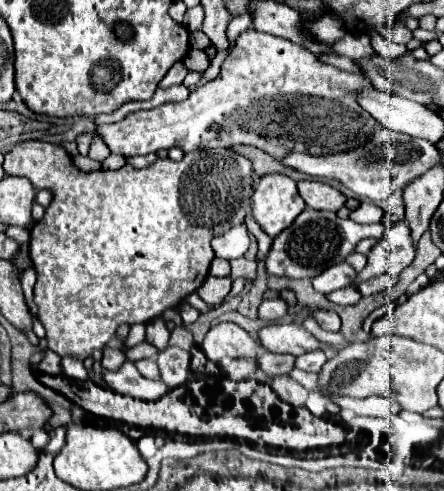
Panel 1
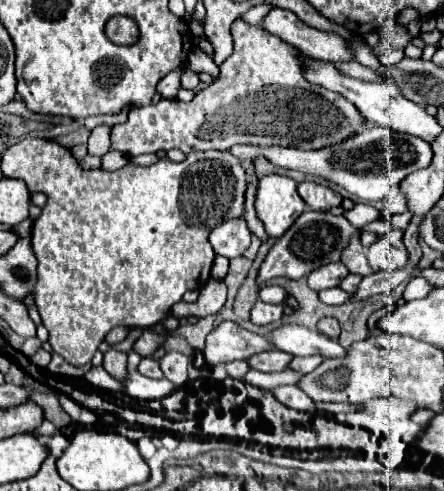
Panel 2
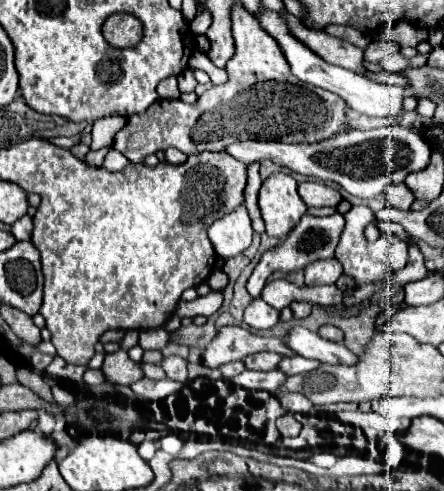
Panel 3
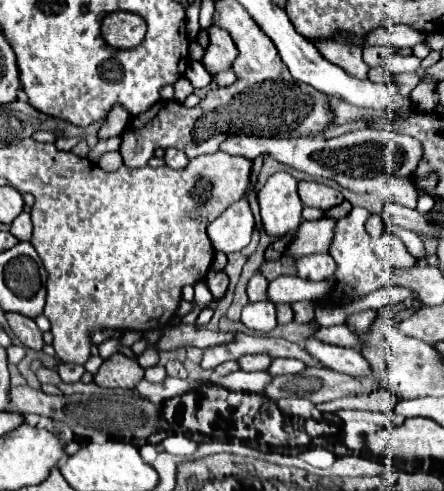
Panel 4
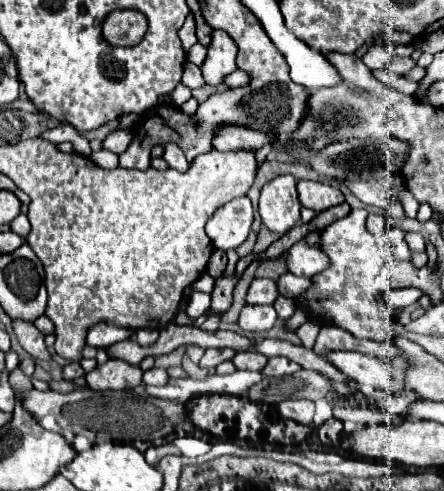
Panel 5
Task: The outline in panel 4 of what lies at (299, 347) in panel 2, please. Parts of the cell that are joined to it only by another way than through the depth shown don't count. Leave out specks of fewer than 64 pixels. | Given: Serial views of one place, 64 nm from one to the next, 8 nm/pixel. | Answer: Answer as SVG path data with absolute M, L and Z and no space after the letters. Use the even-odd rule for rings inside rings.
M312 336L306 338L304 348L312 356L316 356L316 360L320 360L324 366L328 366L336 372L344 372L344 374L350 374L350 376L370 376L372 374L372 366L368 364L368 360L354 348L320 344Z

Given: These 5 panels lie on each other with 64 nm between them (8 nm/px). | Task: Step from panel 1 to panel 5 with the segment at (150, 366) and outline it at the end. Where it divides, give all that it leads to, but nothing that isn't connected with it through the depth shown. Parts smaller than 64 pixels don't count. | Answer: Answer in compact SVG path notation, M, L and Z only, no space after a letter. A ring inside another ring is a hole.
M152 368L152 370L144 372L144 384L148 384L148 386L164 386L164 384L168 384L166 370Z

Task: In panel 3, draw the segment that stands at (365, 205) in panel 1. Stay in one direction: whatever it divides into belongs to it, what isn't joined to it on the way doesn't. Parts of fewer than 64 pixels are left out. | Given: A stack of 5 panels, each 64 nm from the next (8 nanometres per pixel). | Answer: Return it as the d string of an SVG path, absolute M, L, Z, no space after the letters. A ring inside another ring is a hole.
M352 206L352 210L344 214L344 220L346 224L340 234L340 242L336 246L336 260L342 264L344 274L354 278L356 286L372 282L388 282L394 270L374 262L366 253L368 240L364 236L364 228L368 222L376 220L374 212L368 206Z

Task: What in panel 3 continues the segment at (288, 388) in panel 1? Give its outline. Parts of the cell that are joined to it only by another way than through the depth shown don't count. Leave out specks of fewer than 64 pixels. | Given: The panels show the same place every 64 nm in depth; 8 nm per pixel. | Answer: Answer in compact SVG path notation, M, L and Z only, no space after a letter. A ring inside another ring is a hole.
M296 392L284 394L284 396L280 396L278 400L280 400L282 408L288 410L288 412L292 412L292 414L310 414L312 408L314 408L314 404L312 404L310 400L306 400L304 396L300 396L300 394L296 394Z

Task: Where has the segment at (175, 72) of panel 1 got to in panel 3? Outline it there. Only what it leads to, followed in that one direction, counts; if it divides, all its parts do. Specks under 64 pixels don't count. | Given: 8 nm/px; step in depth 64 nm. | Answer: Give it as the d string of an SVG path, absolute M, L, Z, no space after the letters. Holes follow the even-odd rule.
M170 78L170 80L164 80L158 84L158 94L162 100L178 100L180 98L180 92L178 92L178 82L176 78Z

